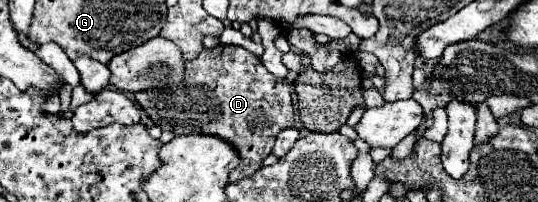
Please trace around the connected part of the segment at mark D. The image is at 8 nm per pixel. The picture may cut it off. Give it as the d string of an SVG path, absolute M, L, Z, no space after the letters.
M218 45L214 49L202 49L196 59L186 61L184 85L172 87L172 89L140 91L134 97L148 111L152 121L160 125L164 131L174 131L176 135L210 133L230 141L238 149L242 159L240 167L230 173L230 183L236 183L240 179L246 179L248 175L254 175L254 171L262 167L264 157L272 153L276 135L282 129L294 125L290 83L286 79L278 79L276 75L272 75L254 53L250 53L240 45Z

